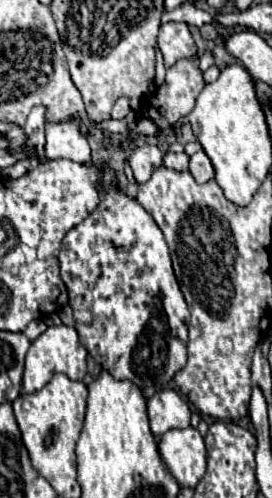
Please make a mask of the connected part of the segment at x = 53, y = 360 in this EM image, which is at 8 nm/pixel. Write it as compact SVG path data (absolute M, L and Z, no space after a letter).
M49 326L35 342L25 358L25 374L23 374L23 392L37 392L41 390L57 372L67 374L73 380L83 380L87 374L87 350L79 342L79 334L75 328L69 326Z

